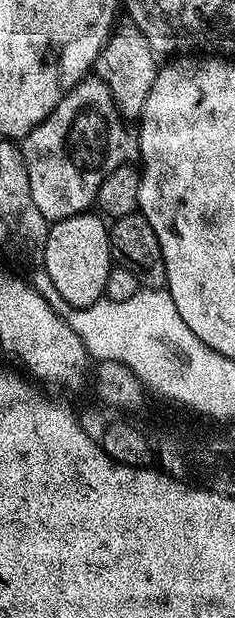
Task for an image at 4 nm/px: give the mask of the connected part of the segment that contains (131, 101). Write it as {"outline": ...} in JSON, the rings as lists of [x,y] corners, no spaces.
{"outline":[[[122,19],[115,24],[114,32],[110,34],[106,48],[98,57],[96,73],[108,87],[119,114],[127,122],[137,122],[144,111],[148,91],[152,91],[152,83],[156,83],[159,68],[159,58],[154,48],[148,43],[148,39],[144,39],[144,31],[140,31],[140,27],[136,27],[133,21]]]}

